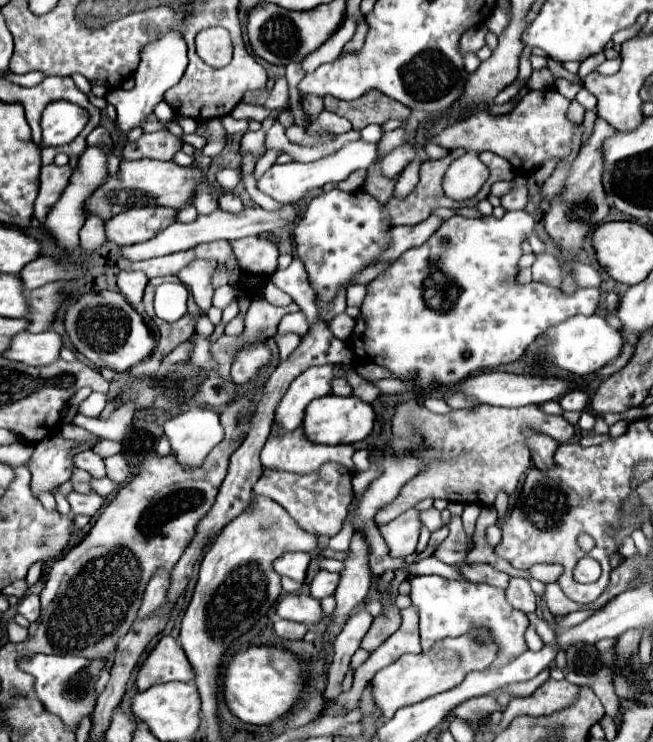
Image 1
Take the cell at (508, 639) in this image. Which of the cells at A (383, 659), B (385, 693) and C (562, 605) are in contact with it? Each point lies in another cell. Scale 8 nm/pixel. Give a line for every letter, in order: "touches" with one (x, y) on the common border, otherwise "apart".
A: touches (418, 626)
B: touches (467, 632)
C: apart

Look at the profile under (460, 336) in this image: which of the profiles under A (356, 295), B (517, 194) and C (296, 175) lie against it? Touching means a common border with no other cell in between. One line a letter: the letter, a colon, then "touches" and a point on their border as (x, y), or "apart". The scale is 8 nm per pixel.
A: touches (365, 295)
B: touches (515, 209)
C: apart

